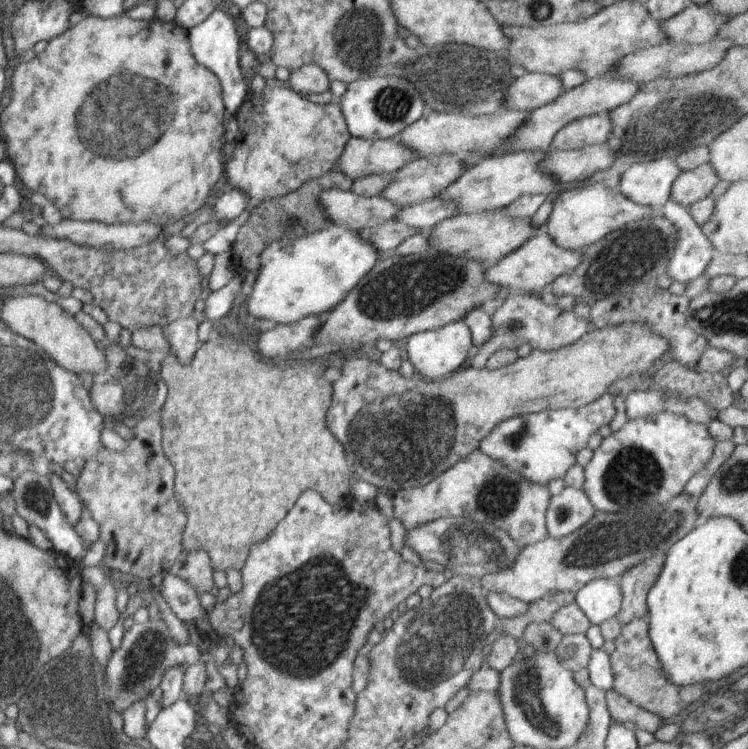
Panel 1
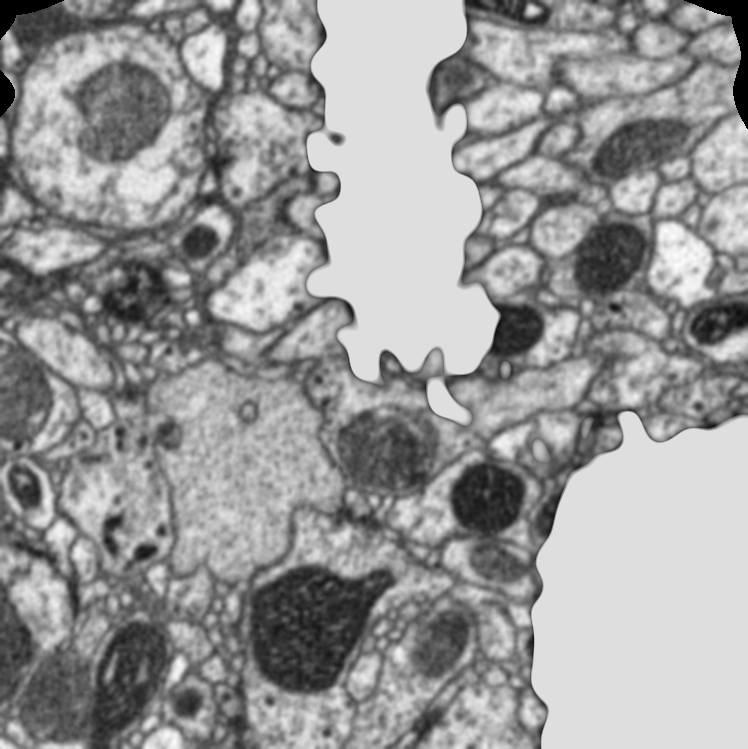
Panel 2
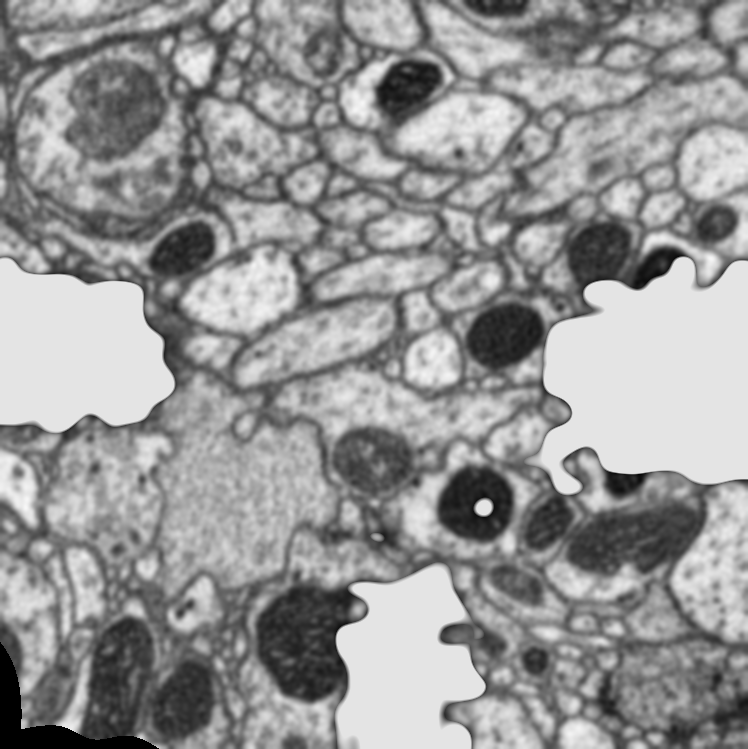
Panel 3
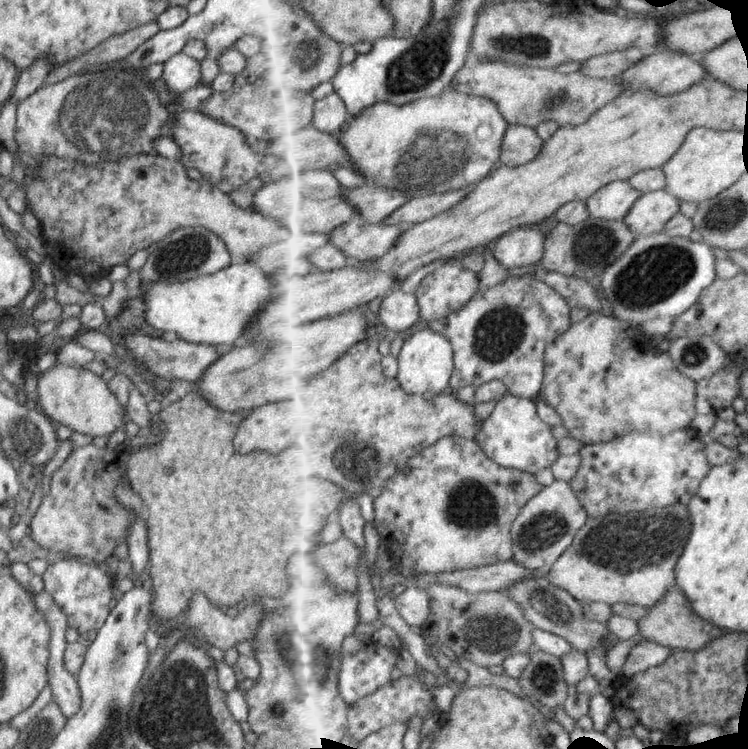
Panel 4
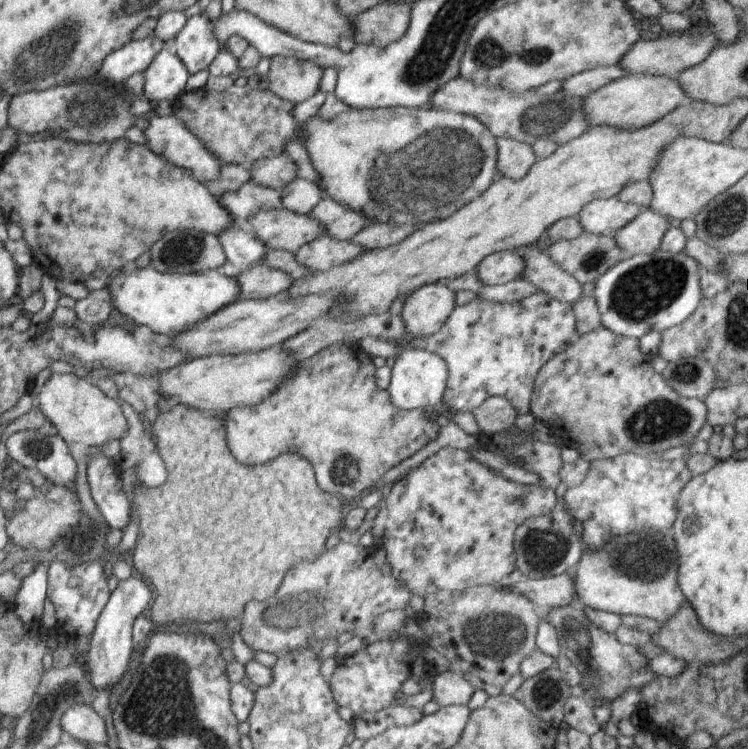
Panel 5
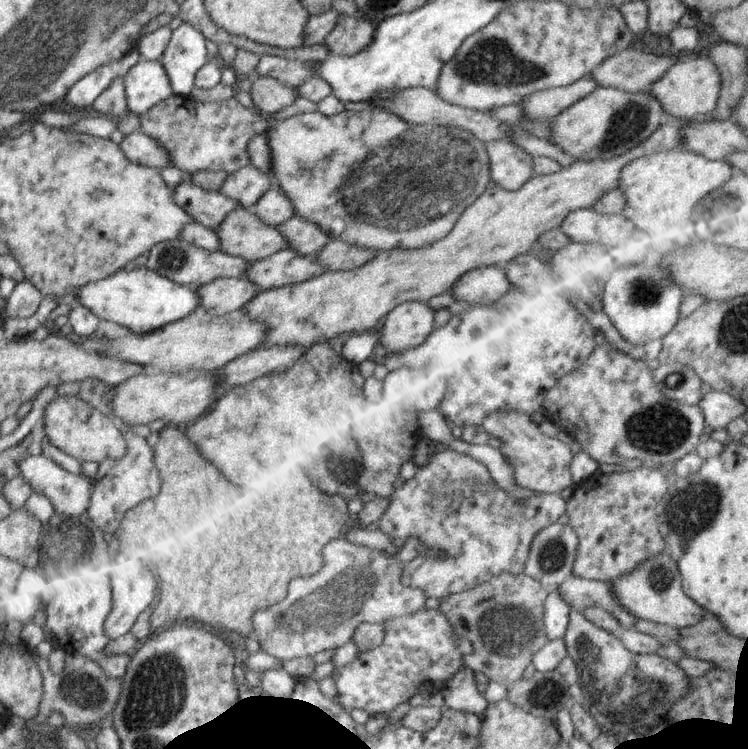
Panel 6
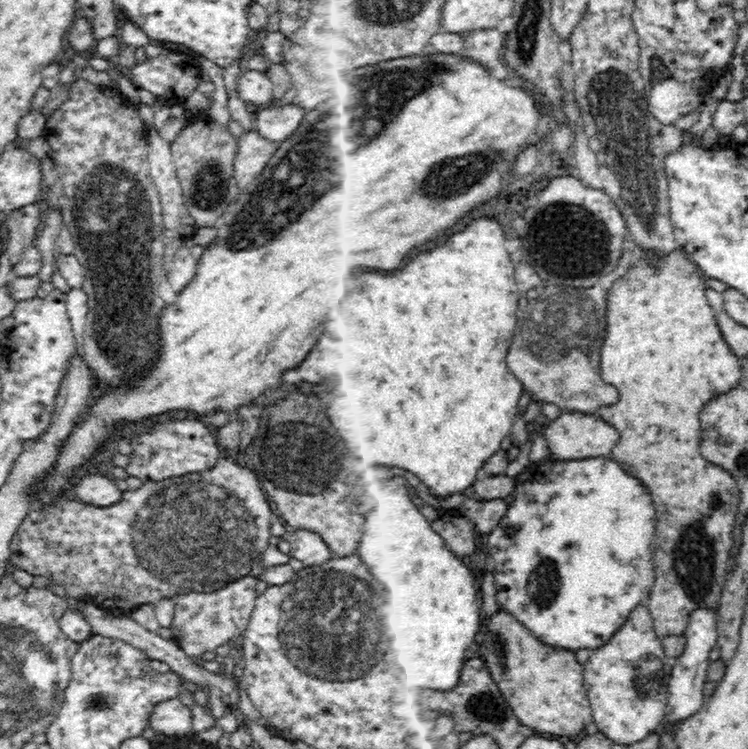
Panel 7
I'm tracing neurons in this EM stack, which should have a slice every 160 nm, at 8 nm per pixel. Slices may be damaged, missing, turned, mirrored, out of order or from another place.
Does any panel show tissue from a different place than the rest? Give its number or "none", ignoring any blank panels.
7

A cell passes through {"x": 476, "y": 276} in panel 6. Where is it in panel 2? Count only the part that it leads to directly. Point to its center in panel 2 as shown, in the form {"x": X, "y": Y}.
{"x": 558, "y": 232}

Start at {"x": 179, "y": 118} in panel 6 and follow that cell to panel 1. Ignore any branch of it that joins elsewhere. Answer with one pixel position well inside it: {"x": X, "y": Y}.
{"x": 311, "y": 80}

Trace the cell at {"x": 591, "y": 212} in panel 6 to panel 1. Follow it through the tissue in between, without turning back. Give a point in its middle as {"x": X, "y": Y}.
{"x": 649, "y": 184}

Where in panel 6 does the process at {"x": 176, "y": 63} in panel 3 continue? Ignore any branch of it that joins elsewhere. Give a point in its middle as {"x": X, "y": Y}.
{"x": 147, "y": 83}

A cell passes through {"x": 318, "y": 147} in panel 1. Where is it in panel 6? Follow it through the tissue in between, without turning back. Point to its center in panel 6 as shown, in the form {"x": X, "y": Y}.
{"x": 143, "y": 150}

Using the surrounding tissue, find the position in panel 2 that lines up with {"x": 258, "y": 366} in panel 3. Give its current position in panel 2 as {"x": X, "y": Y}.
{"x": 258, "y": 366}

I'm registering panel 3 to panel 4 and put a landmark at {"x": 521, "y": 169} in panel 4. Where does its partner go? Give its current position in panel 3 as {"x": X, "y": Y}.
{"x": 522, "y": 175}

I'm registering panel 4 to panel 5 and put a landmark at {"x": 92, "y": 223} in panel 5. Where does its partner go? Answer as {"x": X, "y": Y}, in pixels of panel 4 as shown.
{"x": 93, "y": 229}

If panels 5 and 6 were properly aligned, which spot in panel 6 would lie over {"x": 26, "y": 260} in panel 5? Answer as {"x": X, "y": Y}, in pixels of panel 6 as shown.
{"x": 20, "y": 263}

